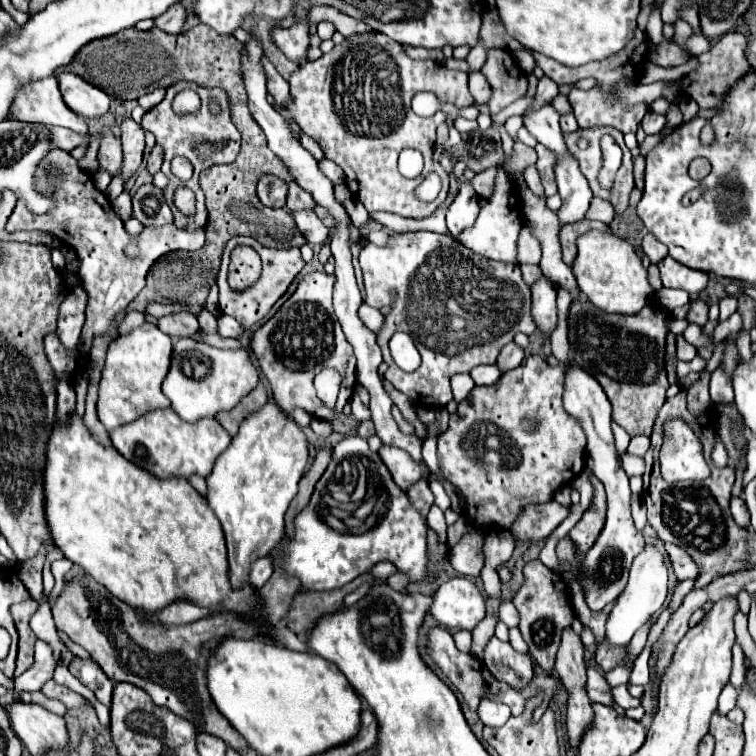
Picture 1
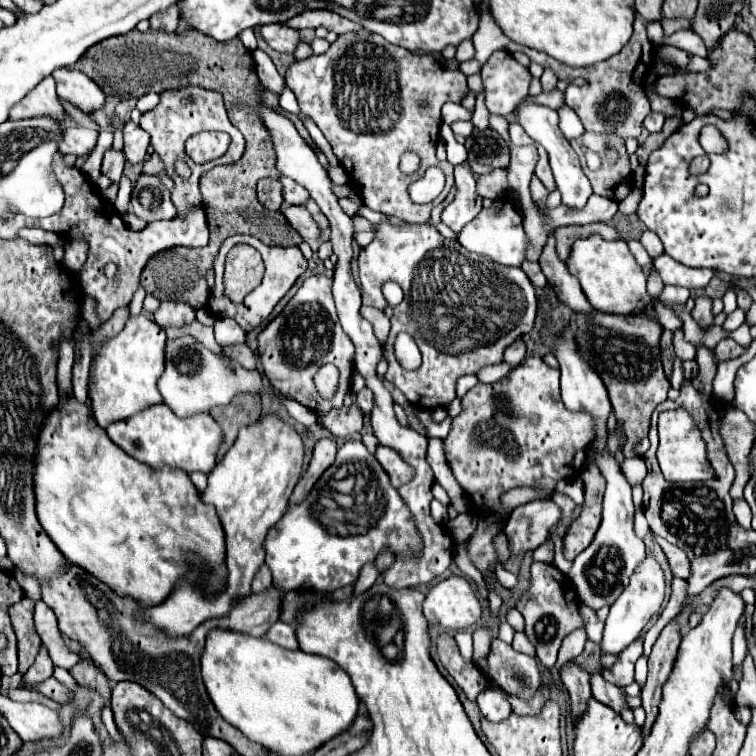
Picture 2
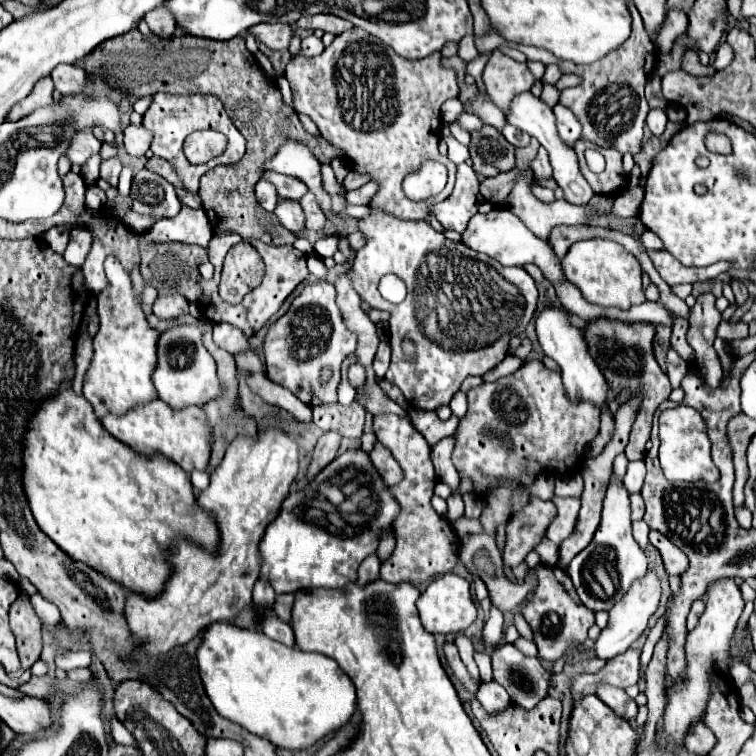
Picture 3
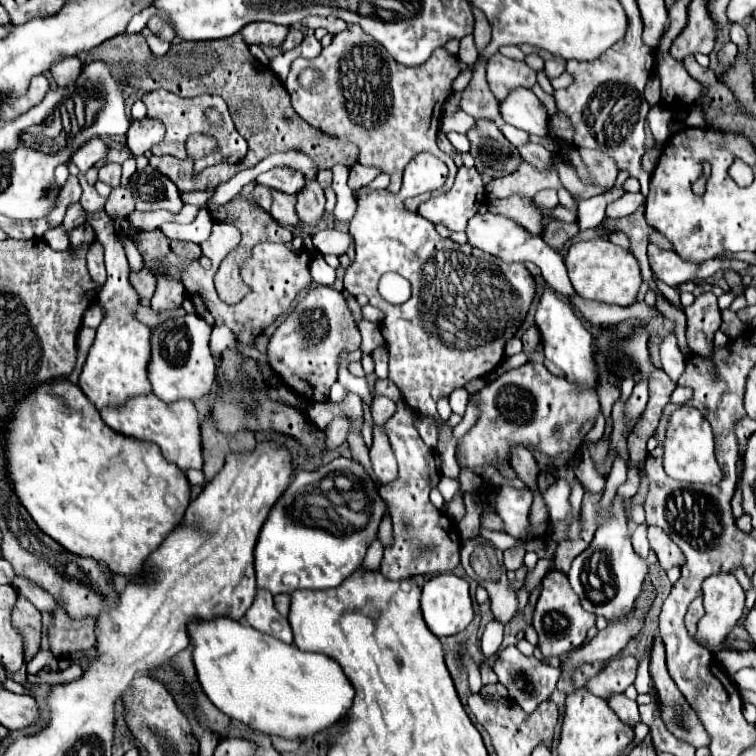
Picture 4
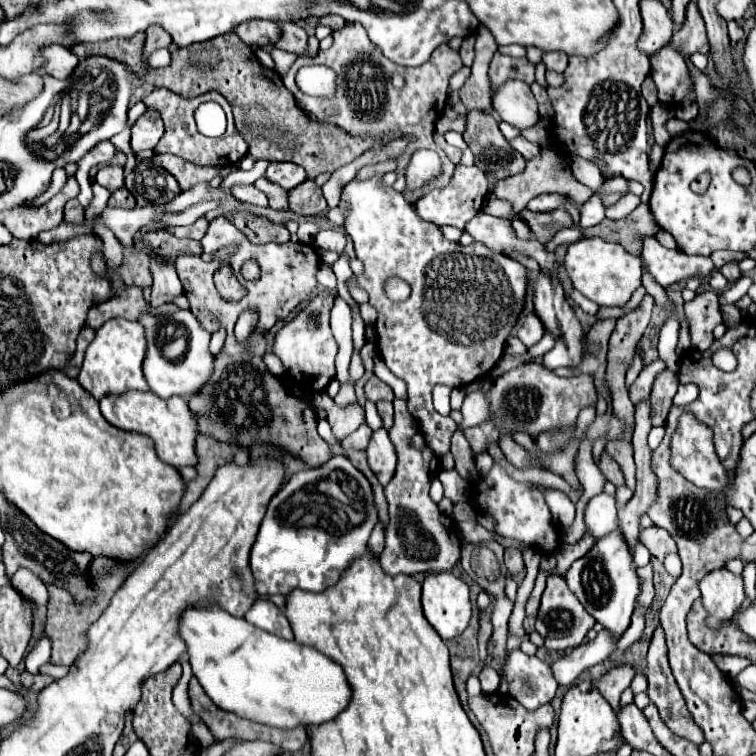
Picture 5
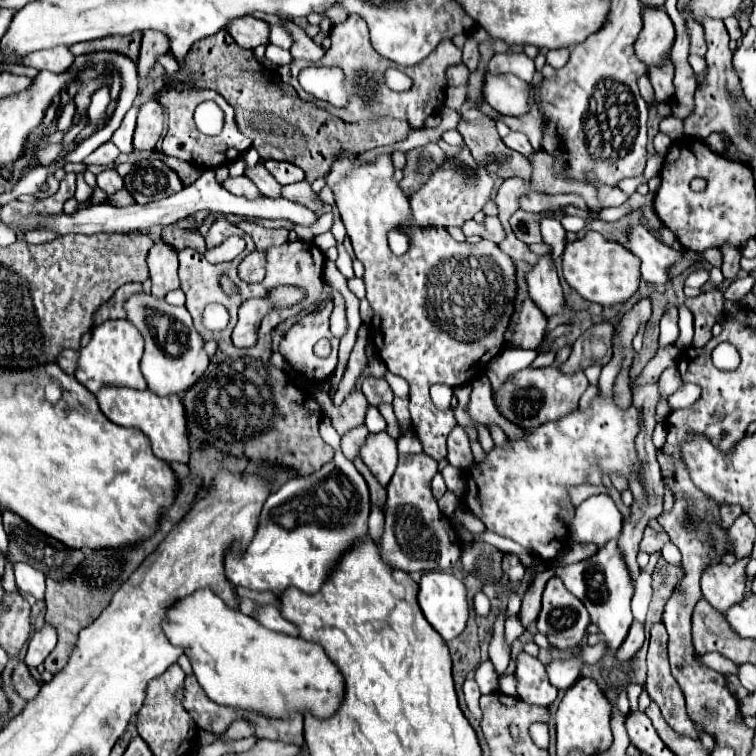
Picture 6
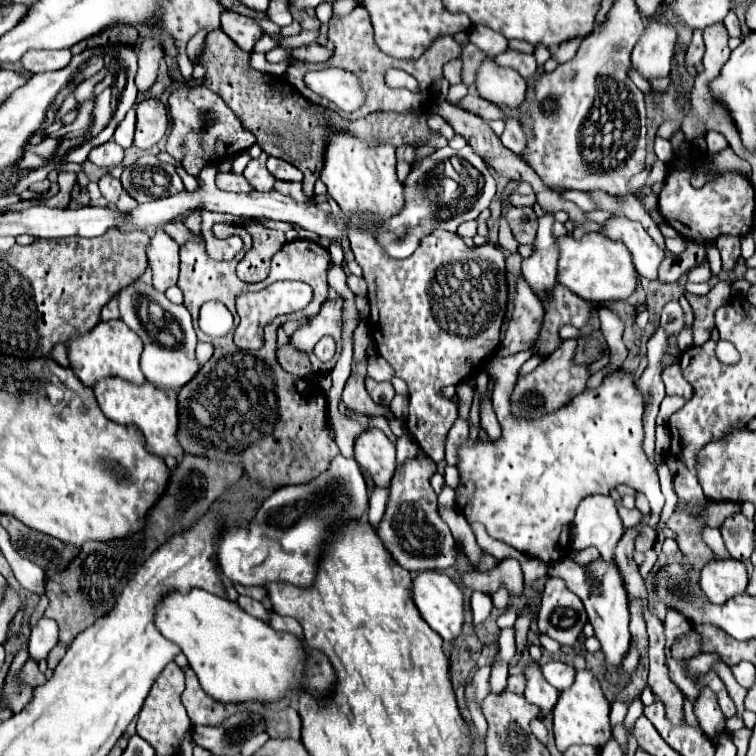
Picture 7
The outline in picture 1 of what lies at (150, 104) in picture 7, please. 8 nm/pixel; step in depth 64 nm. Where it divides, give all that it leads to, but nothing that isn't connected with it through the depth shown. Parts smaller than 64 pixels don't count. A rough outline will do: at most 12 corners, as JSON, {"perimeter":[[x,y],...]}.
{"perimeter":[[132,118],[120,124],[124,160],[104,192],[114,200],[136,174],[144,132]]}

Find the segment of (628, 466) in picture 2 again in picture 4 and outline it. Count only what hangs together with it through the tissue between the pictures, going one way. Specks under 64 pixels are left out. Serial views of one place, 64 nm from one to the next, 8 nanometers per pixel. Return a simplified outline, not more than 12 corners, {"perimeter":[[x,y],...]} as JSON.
{"perimeter":[[638,464],[628,468],[626,482],[618,488],[618,494],[626,500],[638,492],[642,470]]}

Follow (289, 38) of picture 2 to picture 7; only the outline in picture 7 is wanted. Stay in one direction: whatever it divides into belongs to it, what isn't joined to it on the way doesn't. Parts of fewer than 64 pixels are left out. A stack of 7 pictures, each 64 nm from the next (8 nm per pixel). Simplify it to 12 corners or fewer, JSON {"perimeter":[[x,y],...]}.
{"perimeter":[[222,14],[222,30],[247,53],[264,34],[256,20]]}

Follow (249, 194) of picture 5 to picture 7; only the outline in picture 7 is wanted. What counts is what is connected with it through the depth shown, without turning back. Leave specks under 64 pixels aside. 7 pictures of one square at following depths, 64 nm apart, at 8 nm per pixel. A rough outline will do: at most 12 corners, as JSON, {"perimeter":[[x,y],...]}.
{"perimeter":[[220,174],[216,186],[228,192],[252,192],[246,178]]}

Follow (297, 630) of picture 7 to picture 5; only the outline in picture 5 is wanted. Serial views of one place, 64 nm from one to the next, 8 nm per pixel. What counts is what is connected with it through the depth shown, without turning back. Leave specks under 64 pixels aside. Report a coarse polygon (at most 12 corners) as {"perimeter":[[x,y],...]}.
{"perimeter":[[258,598],[244,618],[266,632],[292,640],[286,616]]}

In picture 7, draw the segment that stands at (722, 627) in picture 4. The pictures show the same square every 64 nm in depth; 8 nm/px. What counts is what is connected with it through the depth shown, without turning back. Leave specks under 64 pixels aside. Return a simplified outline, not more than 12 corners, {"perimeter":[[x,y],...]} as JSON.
{"perimeter":[[712,560],[700,572],[708,602],[724,604],[748,584],[740,560]]}

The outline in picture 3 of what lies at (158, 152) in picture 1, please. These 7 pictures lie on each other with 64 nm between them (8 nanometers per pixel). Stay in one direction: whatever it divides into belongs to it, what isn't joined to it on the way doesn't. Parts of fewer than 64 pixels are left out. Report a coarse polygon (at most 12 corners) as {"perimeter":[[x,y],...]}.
{"perimeter":[[158,156],[148,158],[146,168],[166,178],[175,188],[184,188],[176,171]]}

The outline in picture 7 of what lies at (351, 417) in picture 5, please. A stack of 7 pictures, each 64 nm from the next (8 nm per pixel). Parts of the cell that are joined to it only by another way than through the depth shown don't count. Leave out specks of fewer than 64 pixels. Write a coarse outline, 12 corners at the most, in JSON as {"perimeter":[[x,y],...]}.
{"perimeter":[[352,374],[342,392],[346,416],[384,416],[364,378]]}

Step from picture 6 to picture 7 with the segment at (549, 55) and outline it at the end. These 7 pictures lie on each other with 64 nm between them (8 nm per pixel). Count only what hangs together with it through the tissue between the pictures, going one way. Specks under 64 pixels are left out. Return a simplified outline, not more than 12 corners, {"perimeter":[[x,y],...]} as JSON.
{"perimeter":[[580,38],[564,42],[552,50],[558,64],[574,58]]}

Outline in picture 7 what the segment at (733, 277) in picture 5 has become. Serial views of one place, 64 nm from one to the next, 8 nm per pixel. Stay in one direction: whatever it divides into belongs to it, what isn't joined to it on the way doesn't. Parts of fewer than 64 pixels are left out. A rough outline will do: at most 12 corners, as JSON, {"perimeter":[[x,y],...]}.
{"perimeter":[[734,236],[718,238],[716,248],[722,268],[734,270],[740,258],[740,240]]}

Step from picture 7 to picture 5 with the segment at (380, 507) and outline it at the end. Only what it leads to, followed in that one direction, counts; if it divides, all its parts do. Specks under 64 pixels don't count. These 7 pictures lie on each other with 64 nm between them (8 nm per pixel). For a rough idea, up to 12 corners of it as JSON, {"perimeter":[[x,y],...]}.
{"perimeter":[[378,522],[368,540],[370,554],[378,558],[384,546],[384,530]]}

